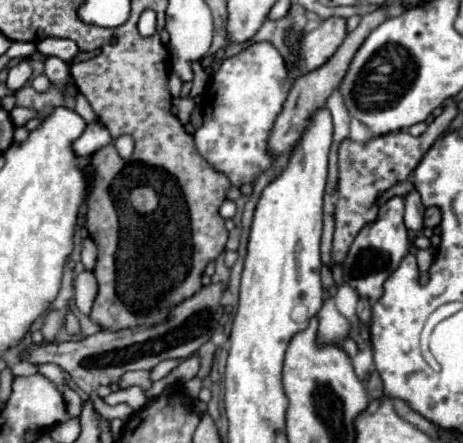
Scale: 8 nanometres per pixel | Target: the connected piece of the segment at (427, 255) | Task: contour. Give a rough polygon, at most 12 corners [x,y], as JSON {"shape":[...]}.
{"shape":[[418,250],[420,282],[428,282],[428,270],[434,262],[434,250]]}

